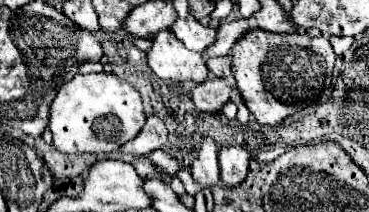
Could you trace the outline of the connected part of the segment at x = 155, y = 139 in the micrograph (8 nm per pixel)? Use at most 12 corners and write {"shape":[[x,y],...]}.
{"shape":[[148,116],[144,128],[120,150],[144,156],[168,138],[162,118]]}

